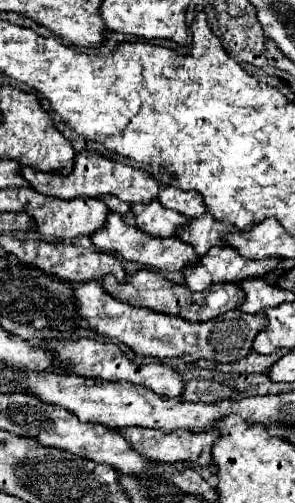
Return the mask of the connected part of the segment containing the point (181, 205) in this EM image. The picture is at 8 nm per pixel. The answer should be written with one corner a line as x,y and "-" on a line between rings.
164,187
158,195
158,201
172,209
172,211
178,211
186,217
200,217
204,215
204,201
200,199
200,195
196,195
196,191
180,191
180,189
174,189
174,187

